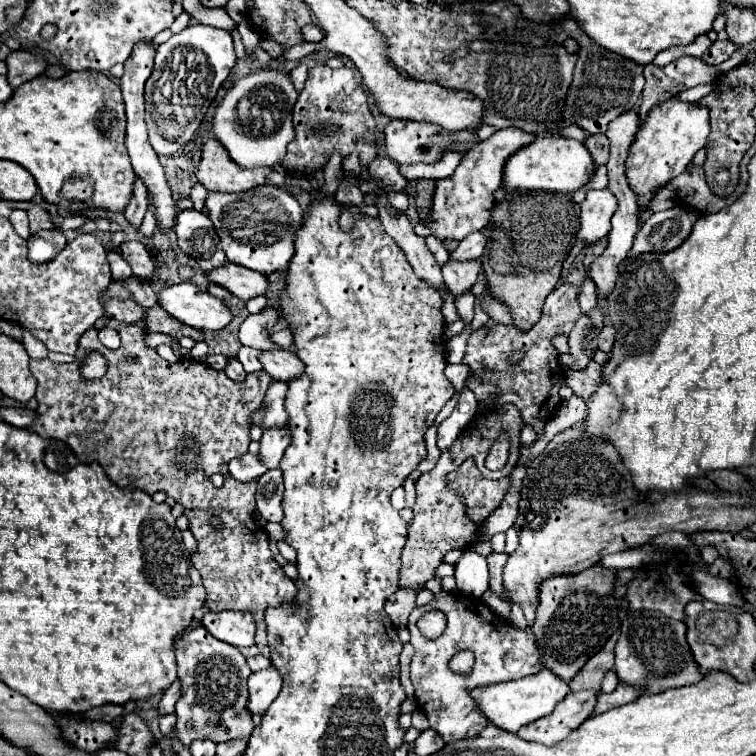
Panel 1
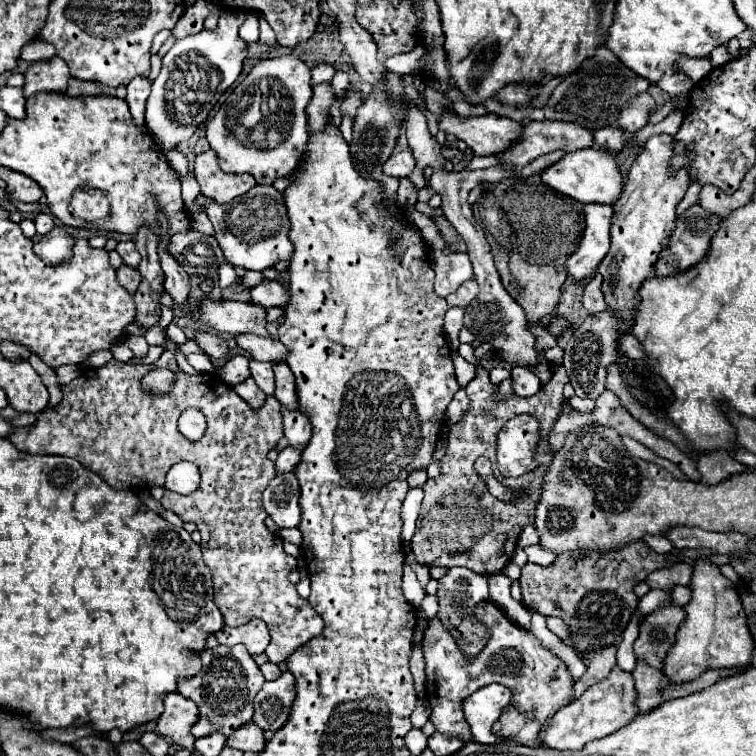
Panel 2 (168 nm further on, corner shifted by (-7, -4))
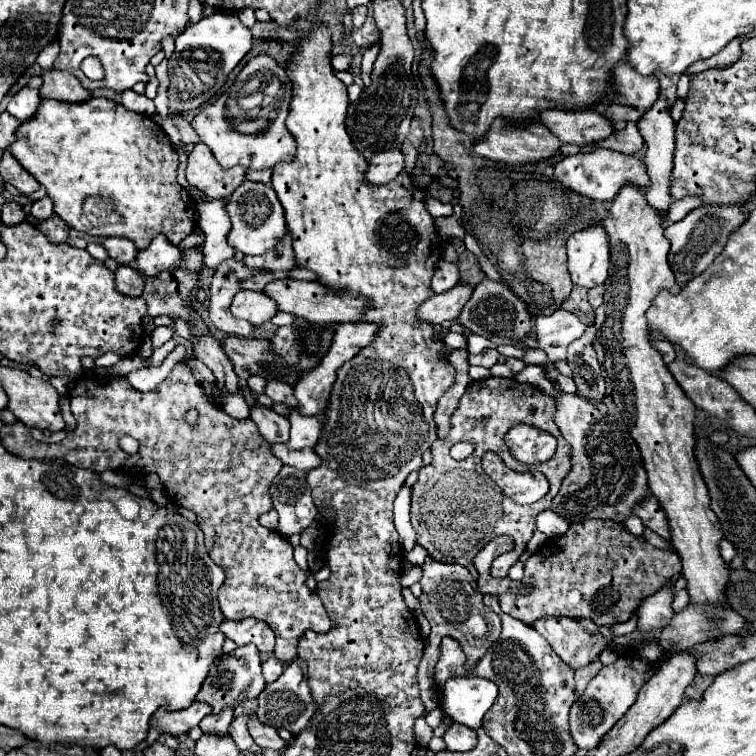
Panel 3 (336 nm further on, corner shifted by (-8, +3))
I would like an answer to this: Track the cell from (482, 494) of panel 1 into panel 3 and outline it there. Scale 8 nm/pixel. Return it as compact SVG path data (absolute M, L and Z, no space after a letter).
M491 452L483 454L481 464L485 474L491 476L491 480L505 492L505 496L517 504L533 504L549 490L547 478L541 472L513 472L499 460L499 456L493 456Z

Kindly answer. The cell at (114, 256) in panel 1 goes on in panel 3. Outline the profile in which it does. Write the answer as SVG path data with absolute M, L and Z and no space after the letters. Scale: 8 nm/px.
M119 266L115 272L115 290L123 296L141 296L143 294L143 276L139 276L131 266Z

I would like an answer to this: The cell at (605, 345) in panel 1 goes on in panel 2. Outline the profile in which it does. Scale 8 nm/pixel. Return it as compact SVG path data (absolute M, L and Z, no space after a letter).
M624 333L622 337L620 337L620 341L618 341L622 347L620 347L620 351L622 353L626 353L630 359L640 359L642 355L644 355L644 351L642 351L642 345L638 343L638 341L634 341L634 335L632 333Z

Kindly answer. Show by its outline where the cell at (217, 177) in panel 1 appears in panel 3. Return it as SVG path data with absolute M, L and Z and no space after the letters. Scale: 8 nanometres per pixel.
M201 142L195 144L187 156L185 178L207 198L229 198L233 190L243 182L243 176L245 168L239 166L223 170L211 156L211 150Z

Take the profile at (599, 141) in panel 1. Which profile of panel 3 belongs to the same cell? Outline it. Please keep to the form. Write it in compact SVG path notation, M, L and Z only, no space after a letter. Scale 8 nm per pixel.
M611 104L605 112L605 118L611 122L619 122L619 120L637 122L641 118L641 112L633 106L627 106L627 104Z

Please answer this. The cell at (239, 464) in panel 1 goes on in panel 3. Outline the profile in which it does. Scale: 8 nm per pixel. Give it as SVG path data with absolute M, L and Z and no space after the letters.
M286 411L283 415L291 422L291 440L287 442L289 448L301 450L301 448L313 448L319 440L319 432L325 424L325 412L319 412L315 416L303 416L295 411Z

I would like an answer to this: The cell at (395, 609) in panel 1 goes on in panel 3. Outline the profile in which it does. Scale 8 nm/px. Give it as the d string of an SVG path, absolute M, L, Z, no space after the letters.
M417 544L417 546L407 554L407 560L409 560L413 566L423 566L425 560L427 560L427 550Z

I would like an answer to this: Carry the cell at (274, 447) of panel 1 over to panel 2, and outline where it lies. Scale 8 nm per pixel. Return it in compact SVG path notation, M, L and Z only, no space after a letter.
M282 409L282 417L284 417L284 437L288 439L288 443L292 447L306 445L312 433L310 421L306 419L306 415L302 415L298 409L296 411Z

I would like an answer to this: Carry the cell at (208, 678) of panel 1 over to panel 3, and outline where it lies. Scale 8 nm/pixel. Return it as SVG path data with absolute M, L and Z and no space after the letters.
M253 644L239 646L235 654L225 654L213 664L213 670L209 672L207 680L203 682L203 688L197 696L199 702L205 702L213 708L213 712L219 712L225 706L235 706L239 700L251 696L257 698L261 690L265 688L263 676L261 676L261 660L259 660L259 650Z

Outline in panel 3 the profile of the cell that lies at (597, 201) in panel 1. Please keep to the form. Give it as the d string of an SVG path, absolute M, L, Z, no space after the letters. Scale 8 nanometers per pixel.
M593 226L569 236L569 274L575 286L593 288L609 276L609 240L603 226Z

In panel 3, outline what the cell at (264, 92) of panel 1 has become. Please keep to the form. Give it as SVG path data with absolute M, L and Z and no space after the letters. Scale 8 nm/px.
M257 56L245 64L245 80L249 80L251 76L257 76L259 82L263 84L261 106L253 110L243 110L241 106L237 106L235 100L231 98L227 100L223 96L217 98L217 102L197 110L195 118L191 120L191 126L195 128L199 140L211 148L215 160L223 168L231 168L239 164L251 170L265 170L265 168L273 168L277 162L289 162L295 156L295 138L285 126L291 92L293 92L285 68L279 66L269 56Z

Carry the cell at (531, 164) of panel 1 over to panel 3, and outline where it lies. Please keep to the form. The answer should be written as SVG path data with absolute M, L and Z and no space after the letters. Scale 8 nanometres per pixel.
M599 148L595 152L587 152L587 154L565 156L553 168L555 168L557 180L563 186L567 186L583 196L591 196L591 198L603 200L603 202L611 202L625 184L635 184L641 190L647 190L651 186L649 176L647 176L647 168L641 160L637 160L635 156L625 156L625 154L619 154L613 150L605 150L605 148Z

